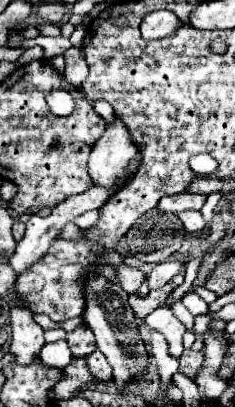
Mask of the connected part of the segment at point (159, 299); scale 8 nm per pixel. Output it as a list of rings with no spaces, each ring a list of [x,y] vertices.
[[[166,285],[166,287],[162,287],[162,289],[150,291],[150,293],[144,295],[144,297],[140,297],[138,293],[130,293],[130,307],[132,307],[134,315],[136,315],[136,317],[146,317],[148,313],[152,313],[158,305],[164,303],[164,299],[168,297],[168,293],[170,293],[172,289],[174,289],[174,287]]]

